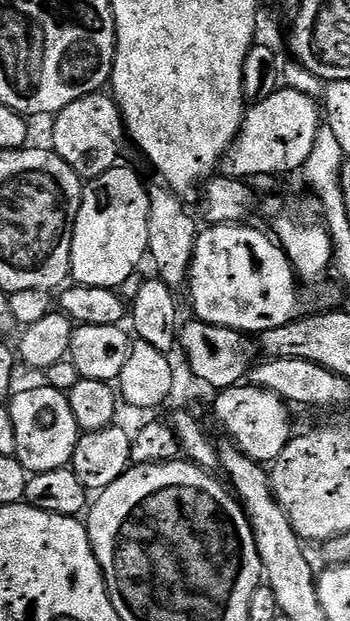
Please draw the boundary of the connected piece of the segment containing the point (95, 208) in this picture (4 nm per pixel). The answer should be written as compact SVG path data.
M114 166L98 178L87 180L72 238L71 278L79 286L118 289L126 277L137 274L136 266L148 255L148 187L138 172L124 166Z

